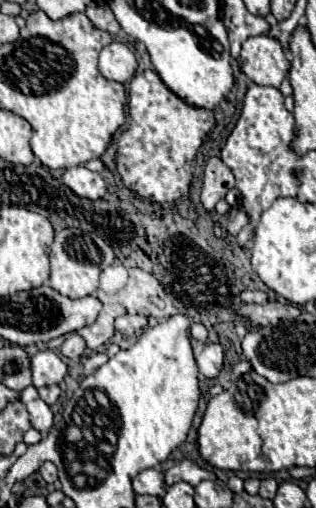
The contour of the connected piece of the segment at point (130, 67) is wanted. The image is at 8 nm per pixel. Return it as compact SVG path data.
M113 41L99 53L99 71L105 79L125 83L135 75L135 69L137 59L133 51L119 41Z

